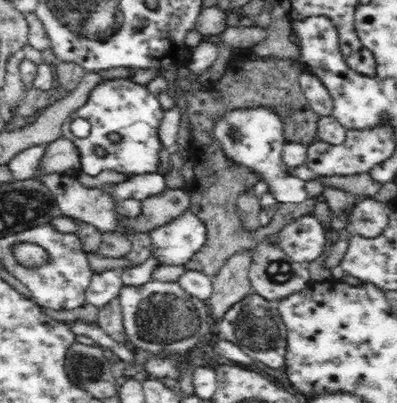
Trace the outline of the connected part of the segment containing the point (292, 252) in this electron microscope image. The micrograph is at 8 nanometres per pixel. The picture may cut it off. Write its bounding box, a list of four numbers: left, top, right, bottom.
[278,214,326,264]

